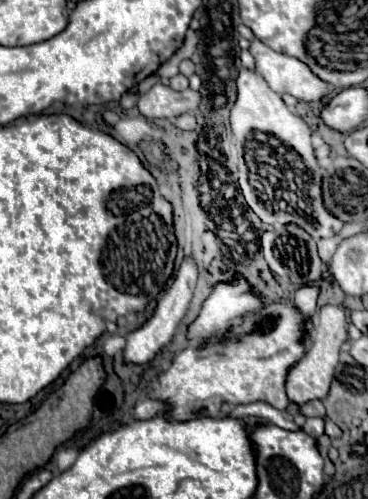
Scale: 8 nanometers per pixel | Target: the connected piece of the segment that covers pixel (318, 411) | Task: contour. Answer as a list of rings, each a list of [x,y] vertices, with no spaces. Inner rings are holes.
[[[312,400],[306,404],[306,412],[301,412],[306,417],[321,417],[325,418],[326,411],[323,403],[320,400]]]

